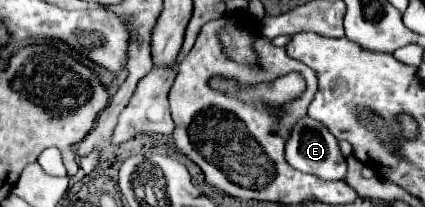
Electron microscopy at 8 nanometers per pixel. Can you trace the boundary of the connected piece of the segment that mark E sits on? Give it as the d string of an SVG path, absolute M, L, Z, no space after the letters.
M311 116L301 118L291 128L291 136L285 142L285 158L295 170L315 174L323 180L343 180L347 174L347 162L337 146L335 136L325 128L325 124L321 124L319 120L313 120Z

